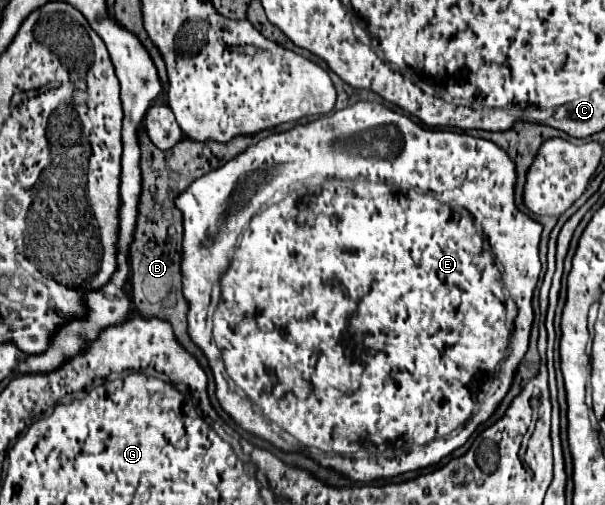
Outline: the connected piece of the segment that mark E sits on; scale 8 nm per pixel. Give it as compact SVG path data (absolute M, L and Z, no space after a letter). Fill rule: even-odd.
M359 101L355 105L349 105L341 111L333 111L329 115L323 115L315 121L309 121L305 125L295 125L293 129L289 131L283 131L283 133L273 133L265 139L261 139L257 145L249 147L247 151L243 151L241 155L237 155L235 159L231 159L229 163L225 163L223 167L199 177L197 181L193 181L177 199L175 199L175 205L181 209L183 213L183 227L185 227L185 233L183 233L183 263L181 263L181 271L183 271L183 295L187 295L191 307L189 307L189 335L191 339L195 339L195 343L205 351L207 359L209 359L209 365L213 369L213 375L215 375L215 383L217 383L217 399L219 403L223 405L223 409L247 431L255 433L257 437L263 437L267 441L271 441L273 445L277 445L279 449L285 449L285 451L295 451L295 449L301 449L301 451L309 451L305 447L317 447L329 455L311 455L315 457L321 465L325 467L333 467L337 471L341 471L343 475L351 477L353 481L373 481L373 479L379 479L379 477L395 477L399 473L405 473L405 471L415 471L415 469L421 469L421 467L427 467L427 465L433 465L433 463L439 463L445 455L449 455L451 451L455 451L457 447L461 447L469 437L471 433L483 423L489 419L489 415L495 411L495 407L499 405L499 401L503 399L503 395L507 393L509 385L511 385L511 375L515 371L515 367L521 363L525 351L527 351L527 343L529 343L529 331L531 331L531 323L533 323L533 311L531 311L531 297L533 297L533 289L537 285L537 279L539 279L539 271L541 271L541 263L539 263L539 237L541 237L541 223L529 219L527 215L523 215L515 203L513 203L513 187L515 187L515 163L511 163L511 159L507 157L507 153L497 147L495 143L487 141L487 139L477 139L477 137L471 137L467 133L455 133L455 131L429 131L429 129L423 129L421 125L413 123L409 117L401 115L401 113L395 113L391 109L387 109L385 105L381 103L369 103L369 101ZM475 223L481 223L481 231L477 231ZM219 279L219 285L221 285L221 301L219 301L219 307L213 315L213 323L209 323L209 303L211 303L211 289L213 289L213 283ZM503 287L509 291L511 299L517 301L517 317L515 317L515 327L509 331L505 327L505 297L503 297ZM263 413L273 421L277 423L279 427L283 427L287 433L291 433L303 447L295 447L295 445L289 445L287 441L281 439L279 433L273 431L273 425L269 423L269 419L263 415Z

